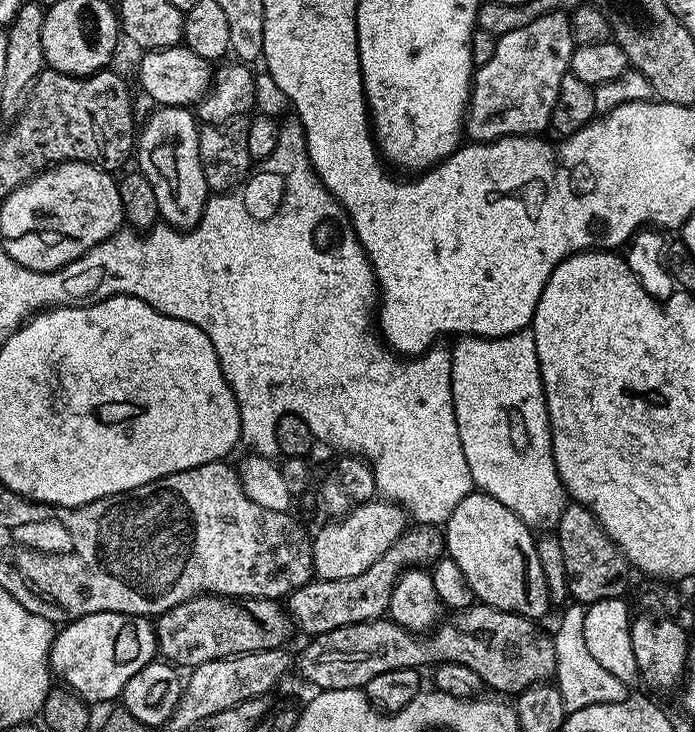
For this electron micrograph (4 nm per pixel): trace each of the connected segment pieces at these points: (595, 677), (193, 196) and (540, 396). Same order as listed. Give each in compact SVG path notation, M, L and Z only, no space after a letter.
M570 605L561 613L558 630L553 633L556 658L556 687L563 698L565 713L576 713L588 706L598 704L623 703L629 699L629 687L591 655L583 634L585 607L580 605L573 610Z
M162 106L156 110L144 133L138 136L139 171L154 189L160 220L177 230L191 230L202 218L204 206L210 199L208 183L202 174L198 142L200 128L195 115L184 106Z
M531 331L511 332L508 336L469 336L465 335L456 345L451 345L452 354L452 397L454 398L454 414L458 422L458 434L462 438L462 454L466 454L466 466L470 466L472 483L479 491L488 496L498 498L502 506L514 510L521 520L529 526L536 525L540 519L555 521L559 517L562 501L566 493L560 483L560 475L556 472L556 463L552 457L552 429L548 426L548 407L544 401L544 390L540 382L540 363L538 350L534 347L534 334Z

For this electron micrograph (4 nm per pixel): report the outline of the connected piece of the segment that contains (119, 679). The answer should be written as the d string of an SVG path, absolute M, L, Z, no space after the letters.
M102 612L69 619L64 625L52 641L50 668L53 673L61 672L63 683L86 702L117 699L126 682L153 663L158 652L156 630L146 616Z

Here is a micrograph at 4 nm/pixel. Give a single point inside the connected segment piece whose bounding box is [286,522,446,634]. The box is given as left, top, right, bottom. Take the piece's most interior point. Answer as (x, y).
(320, 606)

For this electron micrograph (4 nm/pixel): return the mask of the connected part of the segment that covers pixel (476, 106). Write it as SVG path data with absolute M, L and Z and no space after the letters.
M553 10L553 11L547 12L546 14L542 14L538 18L534 18L534 22L530 22L526 26L518 26L518 30L510 30L510 34L506 34L505 36L499 37L499 39L497 39L497 41L496 41L496 49L494 50L494 58L490 58L490 62L486 62L485 64L479 65L479 67L477 67L475 69L474 81L473 81L472 90L470 93L470 113L468 116L468 132L469 132L469 134L471 132L471 134L472 134L471 139L473 141L487 142L490 140L498 140L502 136L530 136L533 134L540 134L540 133L543 133L542 130L544 127L547 129L549 127L549 125L551 125L552 110L554 108L554 102L556 101L556 98L558 96L558 86L562 82L562 78L566 75L569 75L570 65L572 63L572 49L574 47L574 39L573 39L573 35L572 35L572 21L570 19L569 13L568 12L564 13L564 12L560 12L560 11L561 10Z

